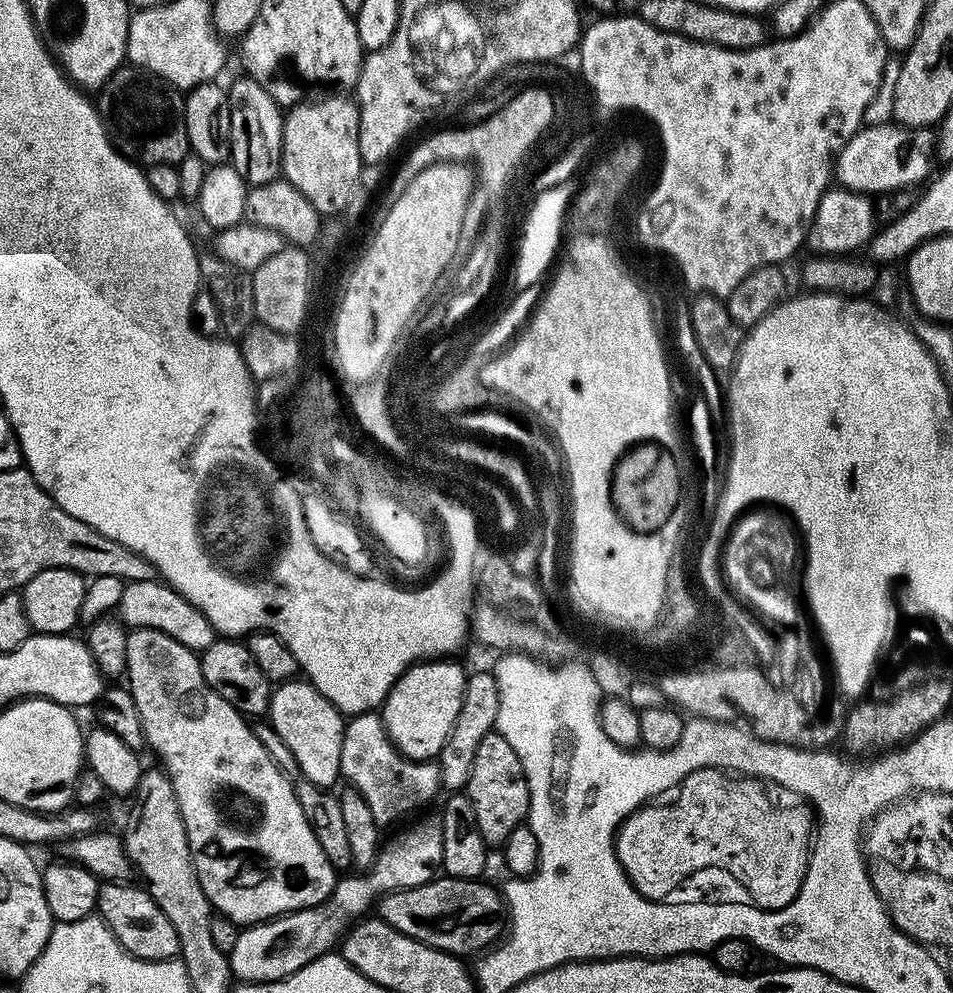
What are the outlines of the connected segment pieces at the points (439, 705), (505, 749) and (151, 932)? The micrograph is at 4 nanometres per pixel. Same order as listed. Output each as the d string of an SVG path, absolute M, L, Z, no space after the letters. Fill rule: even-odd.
M437 658L417 662L411 668L407 668L398 678L398 682L394 682L394 686L388 691L388 697L382 705L384 729L388 731L392 745L407 760L435 761L454 726L454 718L458 718L458 710L462 707L466 668L460 664L455 664L454 661L455 659L452 658Z
M493 731L482 738L482 743L474 753L474 766L470 770L466 795L474 806L474 818L484 843L489 846L502 846L510 838L510 830L525 823L528 818L528 783L522 758L514 754L514 746Z
M136 882L101 883L96 899L96 912L114 938L134 958L139 960L174 960L179 957L178 930L170 918L162 914L158 902L147 888Z

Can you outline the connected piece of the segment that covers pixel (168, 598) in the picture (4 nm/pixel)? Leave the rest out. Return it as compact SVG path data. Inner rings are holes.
M159 579L146 582L127 581L122 590L118 615L129 629L162 630L162 634L174 638L174 642L182 642L182 646L197 654L205 652L218 639L216 627L208 621L206 614L202 614L202 610L198 610L186 597Z

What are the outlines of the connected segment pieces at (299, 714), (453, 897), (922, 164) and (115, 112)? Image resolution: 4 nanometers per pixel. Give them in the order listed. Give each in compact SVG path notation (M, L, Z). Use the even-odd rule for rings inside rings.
M304 678L277 683L266 716L278 738L290 746L290 754L294 754L305 780L320 788L331 789L332 783L341 779L340 759L346 720L313 684Z
M440 874L422 886L385 892L378 901L378 916L394 926L394 930L431 948L461 958L475 957L493 947L505 935L510 923L501 889L484 883L483 879L463 880Z
M895 122L861 127L859 132L855 132L849 138L844 149L836 155L834 161L835 183L839 187L849 188L851 192L865 194L893 192L899 188L916 186L919 180L927 181L929 179L928 171L932 168L935 147L936 137L932 128L902 128Z
M122 66L99 89L100 120L117 152L133 164L174 164L179 166L190 154L184 96L181 89L168 84L161 76L139 66Z

